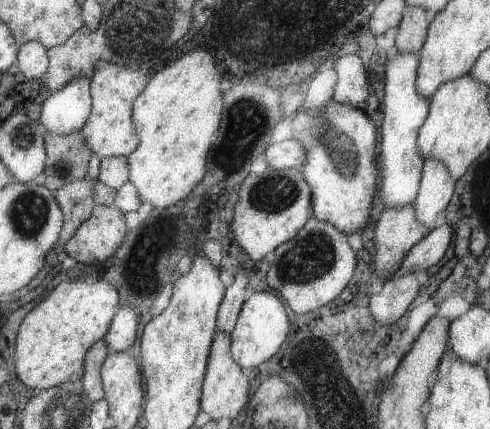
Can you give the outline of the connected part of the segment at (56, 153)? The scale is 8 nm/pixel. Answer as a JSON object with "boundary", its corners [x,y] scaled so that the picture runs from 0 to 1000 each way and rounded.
{"boundary":[[[96,308],[96,392],[92,392],[92,438],[108,448],[137,429],[169,420],[182,410],[186,359],[194,359],[169,308],[141,317]]]}

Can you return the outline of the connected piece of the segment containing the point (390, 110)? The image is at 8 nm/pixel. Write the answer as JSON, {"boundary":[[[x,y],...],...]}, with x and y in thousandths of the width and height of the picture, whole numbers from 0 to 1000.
{"boundary":[[[802,126],[786,145],[786,177],[782,177],[782,233],[778,233],[778,312],[773,312],[773,396],[782,406],[773,424],[773,457],[786,490],[818,490],[839,480],[855,457],[859,406],[863,406],[863,368],[851,345],[851,312],[871,280],[876,266],[876,233],[855,224],[847,191],[851,191],[851,159],[855,159],[855,126]]]}

